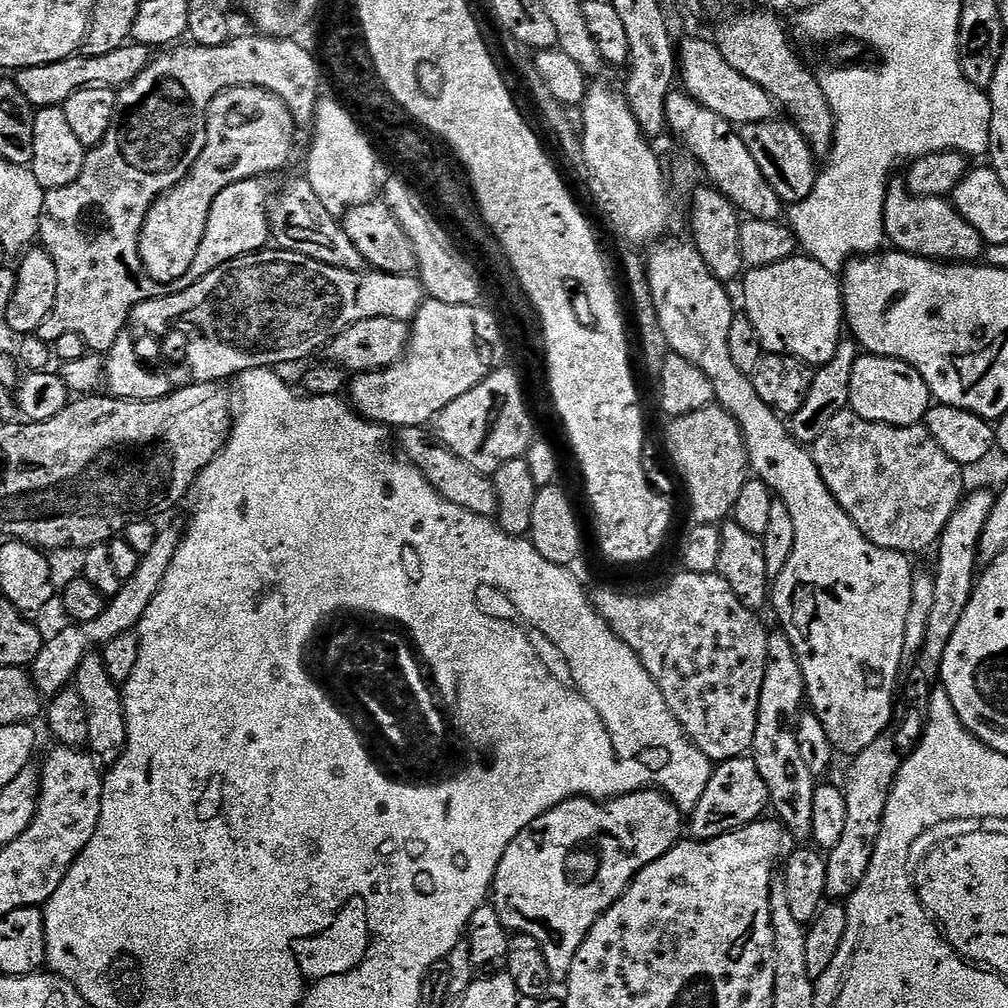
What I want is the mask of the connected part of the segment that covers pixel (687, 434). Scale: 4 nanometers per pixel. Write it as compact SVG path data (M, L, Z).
M709 406L677 416L668 428L668 452L688 487L693 524L720 524L736 511L739 496L750 479L748 451L740 423L724 408Z

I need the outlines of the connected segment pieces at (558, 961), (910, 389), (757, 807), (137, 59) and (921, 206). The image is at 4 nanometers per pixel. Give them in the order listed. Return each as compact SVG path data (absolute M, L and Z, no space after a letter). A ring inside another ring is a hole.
M644 788L641 792L631 792L625 796L614 796L610 800L602 801L590 800L587 796L573 796L570 800L563 800L558 806L551 808L549 812L543 812L538 818L534 818L534 822L530 822L530 826L526 826L526 830L522 830L518 834L518 838L514 838L514 842L510 842L510 846L506 846L506 854L502 854L502 862L498 862L496 877L492 879L491 903L498 910L504 927L508 929L509 933L521 932L522 934L530 934L530 938L538 938L538 942L548 959L550 970L557 977L566 978L570 974L570 966L574 966L574 958L578 954L582 942L596 925L599 916L607 908L614 906L614 902L620 900L620 895L632 885L633 878L642 869L650 866L650 862L662 858L662 854L666 854L675 844L680 843L682 839L680 831L683 828L685 831L686 820L680 807L669 796L665 796L663 792L655 788Z
M862 354L854 362L854 375L850 378L851 411L862 418L879 424L893 424L905 428L919 424L928 413L934 397L928 391L922 374L914 366L896 360L892 356Z
M748 756L721 760L712 769L710 782L704 784L702 798L690 814L690 836L694 840L709 840L730 834L747 824L753 824L769 811L766 782L758 774L758 766Z
M129 42L121 46L111 54L98 54L97 56L85 56L77 54L66 58L62 62L50 62L42 66L30 66L19 69L15 73L14 79L18 90L26 94L33 108L59 108L74 94L74 90L82 90L86 86L104 84L108 88L117 90L126 87L134 78L138 78L144 70L148 68L150 61L154 59L153 49L145 44Z
M893 179L888 186L888 197L884 207L884 234L894 243L895 251L908 252L912 256L926 256L929 260L941 262L976 262L985 255L986 245L984 239L958 214L958 210L945 197L942 196L914 196L908 191L907 183L903 179Z

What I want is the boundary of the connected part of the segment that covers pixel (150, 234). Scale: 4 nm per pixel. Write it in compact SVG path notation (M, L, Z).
M227 88L212 99L207 117L206 146L198 162L194 162L194 166L180 183L155 200L140 231L140 257L144 269L148 271L148 277L161 286L172 284L175 280L183 281L187 277L190 266L196 264L198 250L206 234L206 222L210 218L210 210L230 185L243 180L267 177L267 172L276 172L279 168L286 167L296 152L298 126L286 102L282 102L278 94L265 88Z

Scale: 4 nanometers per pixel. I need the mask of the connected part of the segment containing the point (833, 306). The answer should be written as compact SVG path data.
M803 254L770 266L748 268L743 273L743 315L754 322L765 353L793 356L804 364L819 366L834 358L846 324L844 293L837 273Z

